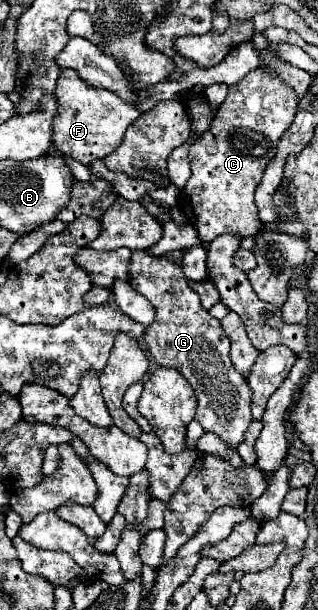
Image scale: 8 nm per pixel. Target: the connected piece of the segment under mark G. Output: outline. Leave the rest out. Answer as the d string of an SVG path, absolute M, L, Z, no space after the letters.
M136 250L132 252L132 266L128 274L132 288L156 308L156 318L144 334L146 350L160 366L172 366L188 378L198 398L196 420L200 426L236 448L252 422L252 392L246 378L236 372L230 362L230 342L220 326L220 320L212 318L202 308L198 294L190 288L178 264L160 256L150 256L146 250Z

